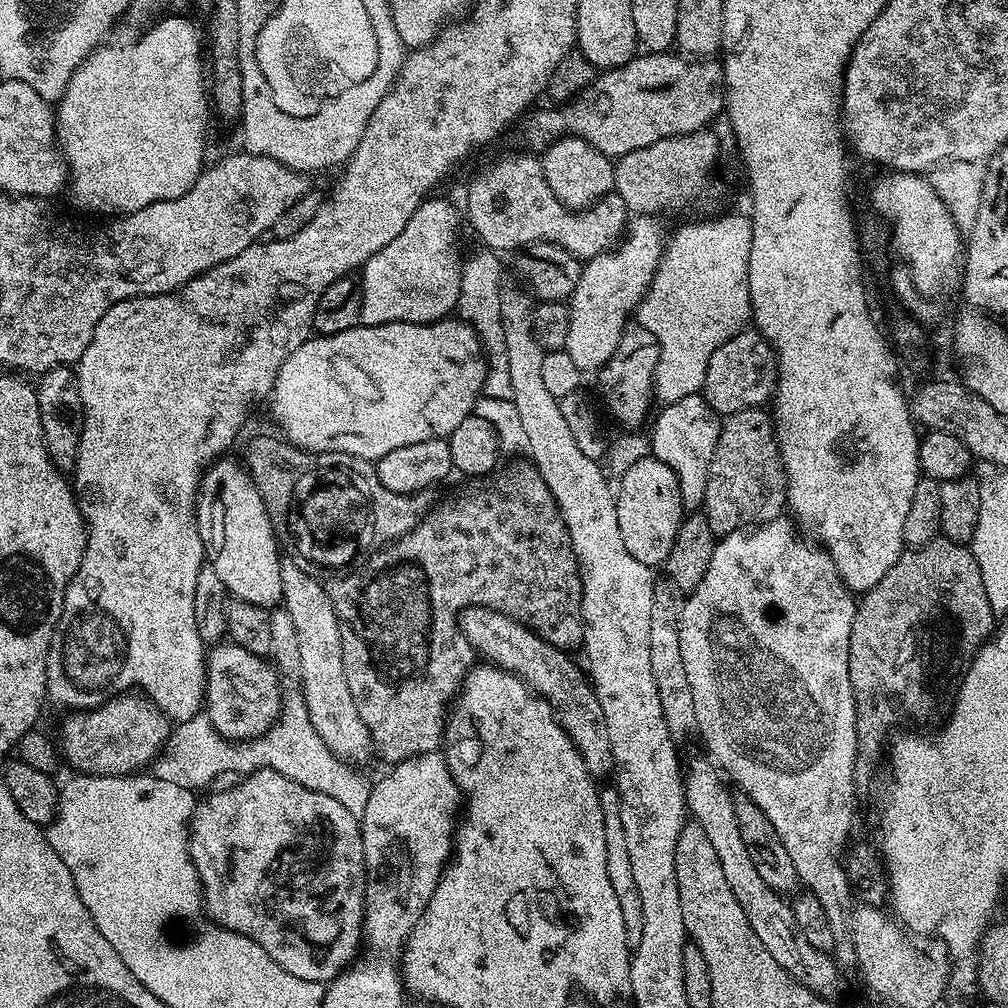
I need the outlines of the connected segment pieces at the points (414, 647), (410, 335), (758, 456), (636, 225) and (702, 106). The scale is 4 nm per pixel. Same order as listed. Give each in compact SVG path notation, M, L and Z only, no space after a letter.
M522 462L518 466L518 471L504 472L504 476L496 476L496 480L491 480L491 482L492 484L484 484L480 492L472 492L472 496L460 496L460 500L452 500L452 504L444 504L444 508L440 508L436 516L428 516L428 520L424 520L424 524L420 524L416 532L410 532L395 539L399 544L412 544L412 552L392 552L392 560L400 564L398 574L392 572L390 578L384 578L370 588L366 602L364 602L364 614L352 614L348 610L348 590L328 590L328 597L334 606L334 614L340 623L342 666L346 670L346 686L350 686L350 698L354 698L354 706L358 706L358 714L362 722L366 722L366 730L372 739L375 755L380 755L385 760L385 765L401 764L403 760L421 756L424 752L435 752L441 747L446 717L450 711L450 701L457 695L456 681L460 679L461 672L464 672L464 668L467 668L471 660L471 653L460 640L460 636L452 632L452 612L456 612L460 604L472 604L472 600L480 600L480 604L496 604L496 608L504 608L504 612L512 612L512 616L518 617L520 624L525 624L537 636L550 642L556 648L573 650L572 648L579 649L583 645L584 581L580 574L580 562L572 553L572 540L568 536L564 519L560 516L556 500L550 494L546 482L535 467L527 466Z
M459 318L357 326L333 336L316 334L282 362L270 393L272 416L280 423L283 439L297 448L341 452L375 462L398 446L451 436L458 422L473 415L487 372L480 337Z
M763 407L738 410L733 416L723 417L720 433L718 434L718 446L714 446L714 458L710 458L710 470L706 474L706 498L704 499L703 514L710 522L710 530L716 532L717 537L728 536L732 532L747 529L749 525L759 526L768 524L771 520L777 520L785 511L788 503L788 479L784 473L784 463L780 461L780 446L776 443L776 426L771 415L764 413Z
M637 215L629 223L628 231L624 233L624 239L611 252L603 252L601 256L596 256L581 267L578 286L574 286L572 295L567 301L570 330L566 330L566 346L563 349L568 354L568 360L574 362L574 366L580 369L581 373L588 374L592 371L595 373L603 368L614 354L614 350L618 350L620 335L623 334L629 323L630 314L635 313L640 306L640 301L648 293L654 274L658 270L658 262L663 256L666 241L664 224L660 220L663 219L659 215Z
M671 51L637 54L621 68L601 71L574 102L533 111L527 117L529 142L543 150L562 136L577 136L602 154L619 158L671 136L705 131L711 125L708 123L725 111L721 61L672 55Z

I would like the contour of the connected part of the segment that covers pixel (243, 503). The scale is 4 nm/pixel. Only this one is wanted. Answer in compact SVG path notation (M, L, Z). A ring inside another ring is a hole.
M221 458L211 465L206 472L206 488L208 484L208 513L202 516L202 535L206 549L207 563L222 578L229 593L235 599L254 602L269 610L277 607L283 601L282 594L282 552L278 547L276 532L268 517L266 506L248 477L245 465L239 459Z

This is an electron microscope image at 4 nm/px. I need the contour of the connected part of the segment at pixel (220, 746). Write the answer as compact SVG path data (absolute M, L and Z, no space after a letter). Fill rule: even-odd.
M200 713L192 719L179 721L173 727L164 751L152 762L150 772L158 780L198 792L222 774L247 774L248 752L244 752L242 742L229 742L225 739L208 716Z

